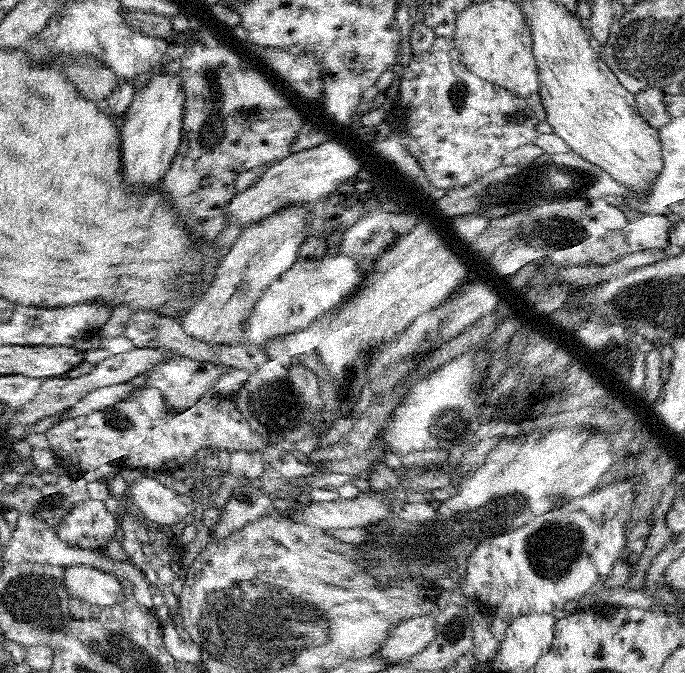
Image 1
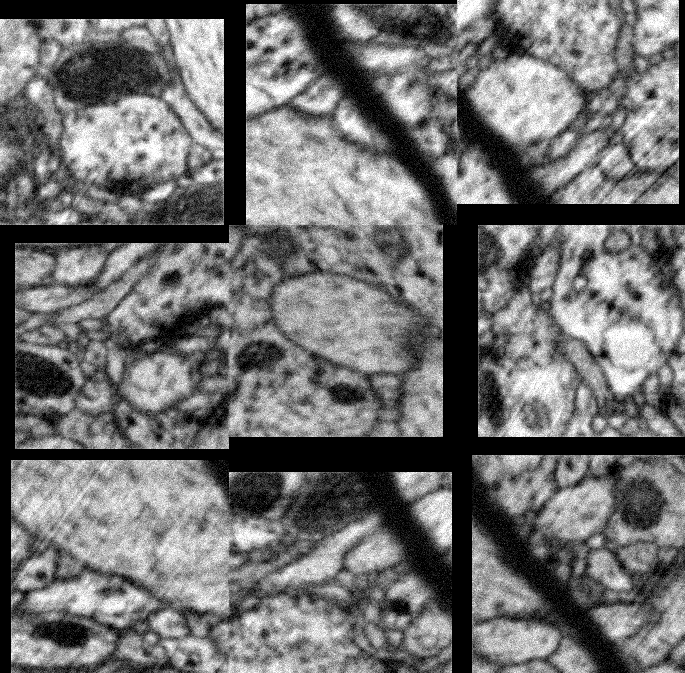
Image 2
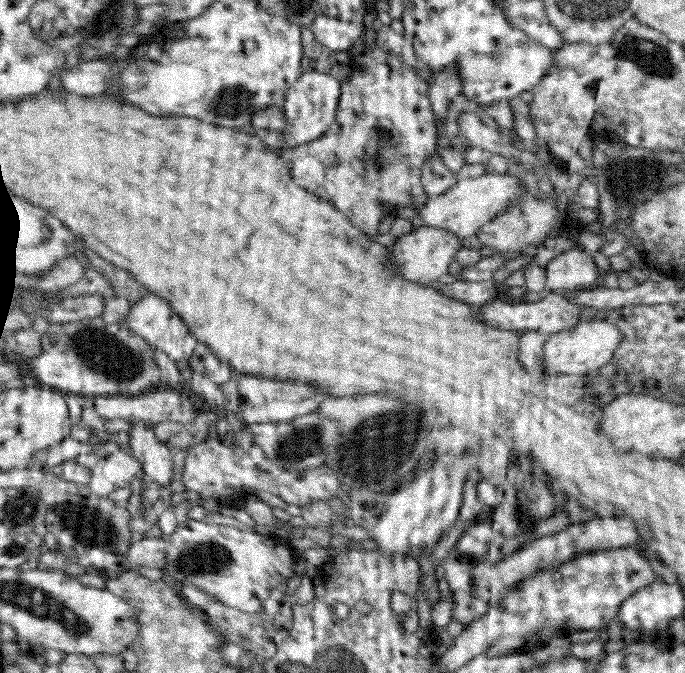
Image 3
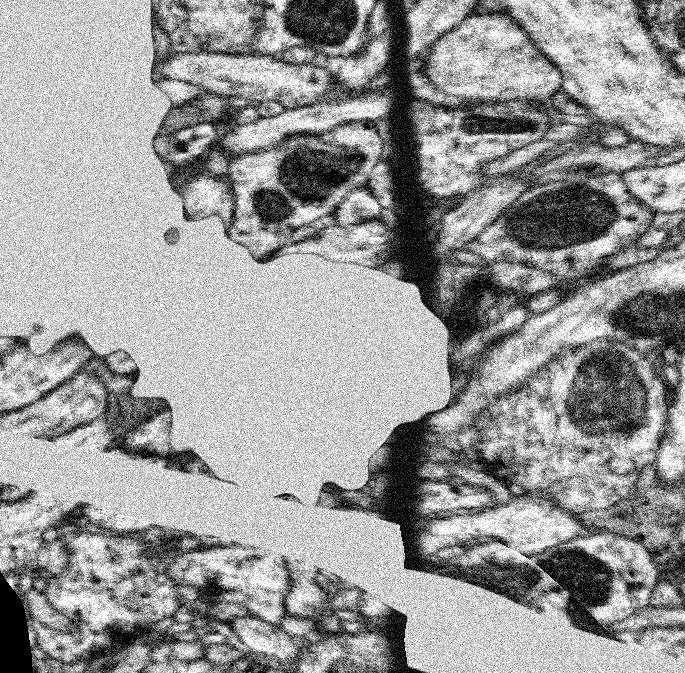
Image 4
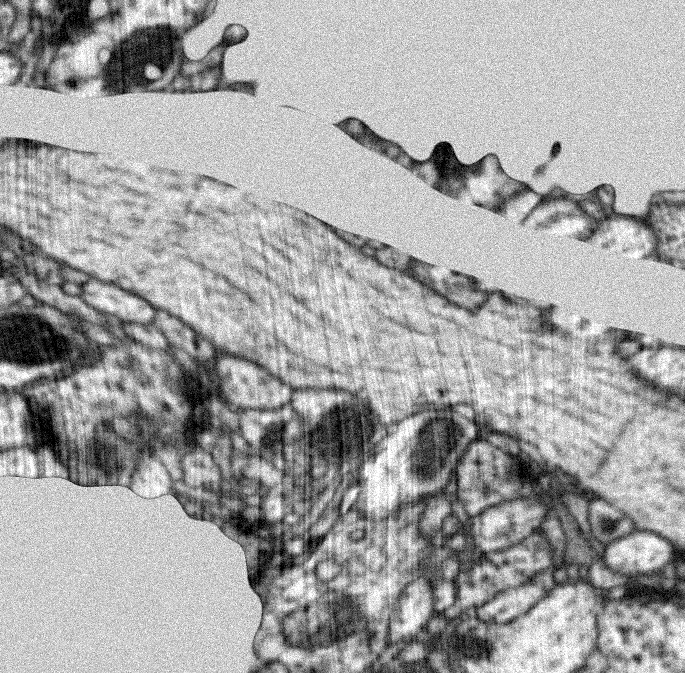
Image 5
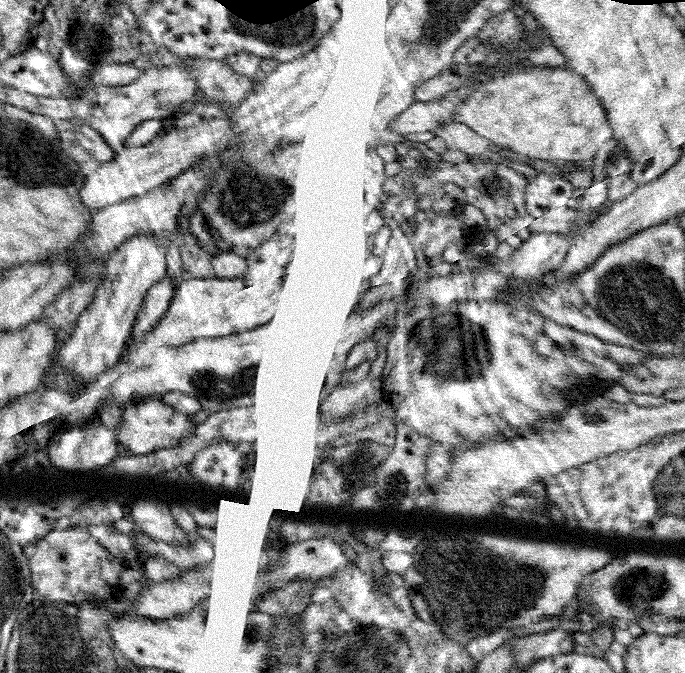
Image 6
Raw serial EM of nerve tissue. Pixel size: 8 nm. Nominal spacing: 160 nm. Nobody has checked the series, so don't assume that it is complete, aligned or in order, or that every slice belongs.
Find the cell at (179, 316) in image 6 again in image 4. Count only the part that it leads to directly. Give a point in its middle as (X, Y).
(346, 249)

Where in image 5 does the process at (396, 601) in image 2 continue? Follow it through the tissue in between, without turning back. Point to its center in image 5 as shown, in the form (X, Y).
(484, 475)

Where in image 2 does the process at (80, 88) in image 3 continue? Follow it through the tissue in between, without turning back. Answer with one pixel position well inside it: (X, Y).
(321, 98)

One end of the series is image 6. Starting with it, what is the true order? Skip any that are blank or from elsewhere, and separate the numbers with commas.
6, 4, 1, 2, 3, 5

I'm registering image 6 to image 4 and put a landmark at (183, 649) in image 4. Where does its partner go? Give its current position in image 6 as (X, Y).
(104, 528)

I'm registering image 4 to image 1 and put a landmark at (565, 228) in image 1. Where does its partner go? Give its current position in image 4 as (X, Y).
(584, 214)

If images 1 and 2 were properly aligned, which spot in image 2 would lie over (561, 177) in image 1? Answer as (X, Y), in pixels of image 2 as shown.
(147, 66)

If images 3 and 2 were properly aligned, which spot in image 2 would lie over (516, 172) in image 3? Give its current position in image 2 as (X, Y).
(653, 469)

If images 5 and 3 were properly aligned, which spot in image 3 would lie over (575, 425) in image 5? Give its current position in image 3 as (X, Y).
(589, 467)

